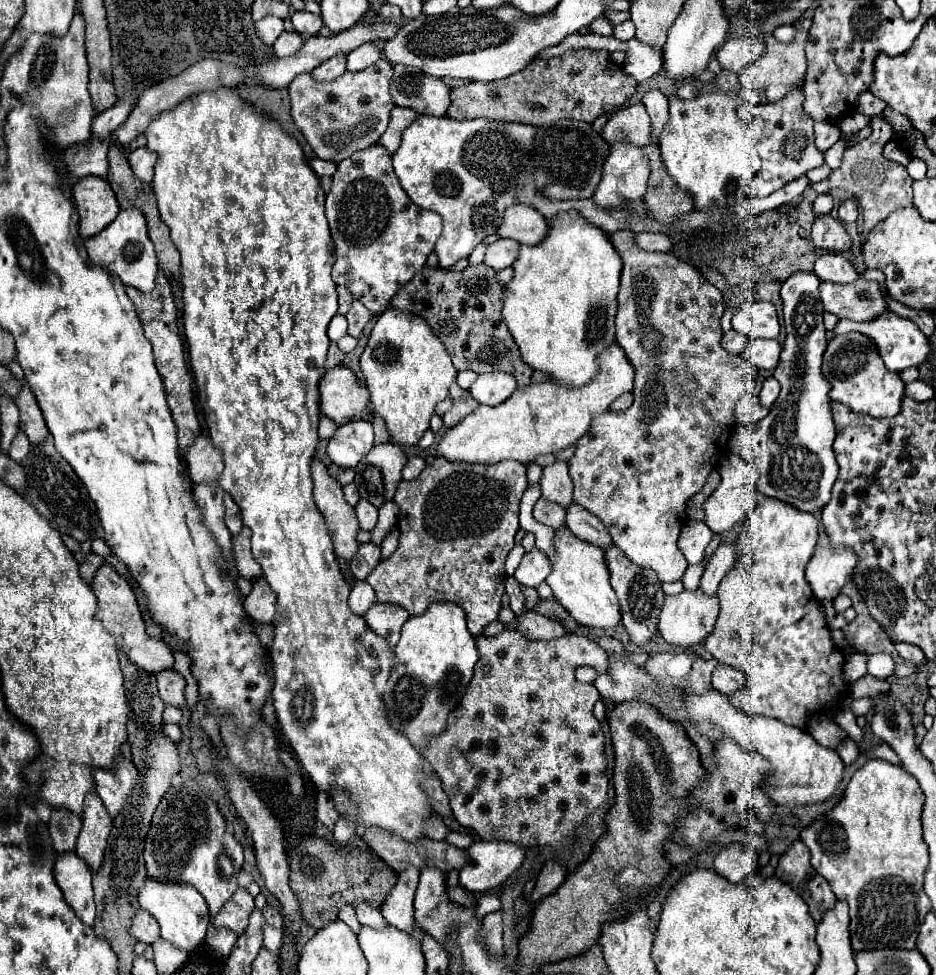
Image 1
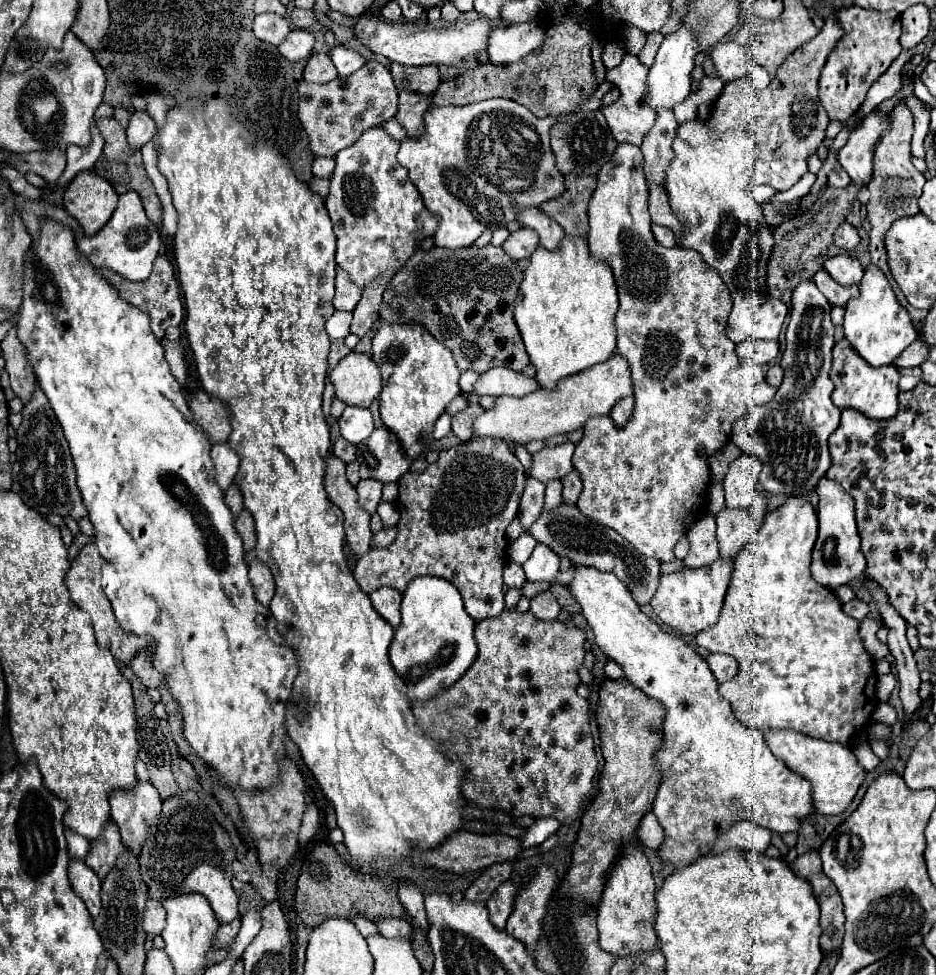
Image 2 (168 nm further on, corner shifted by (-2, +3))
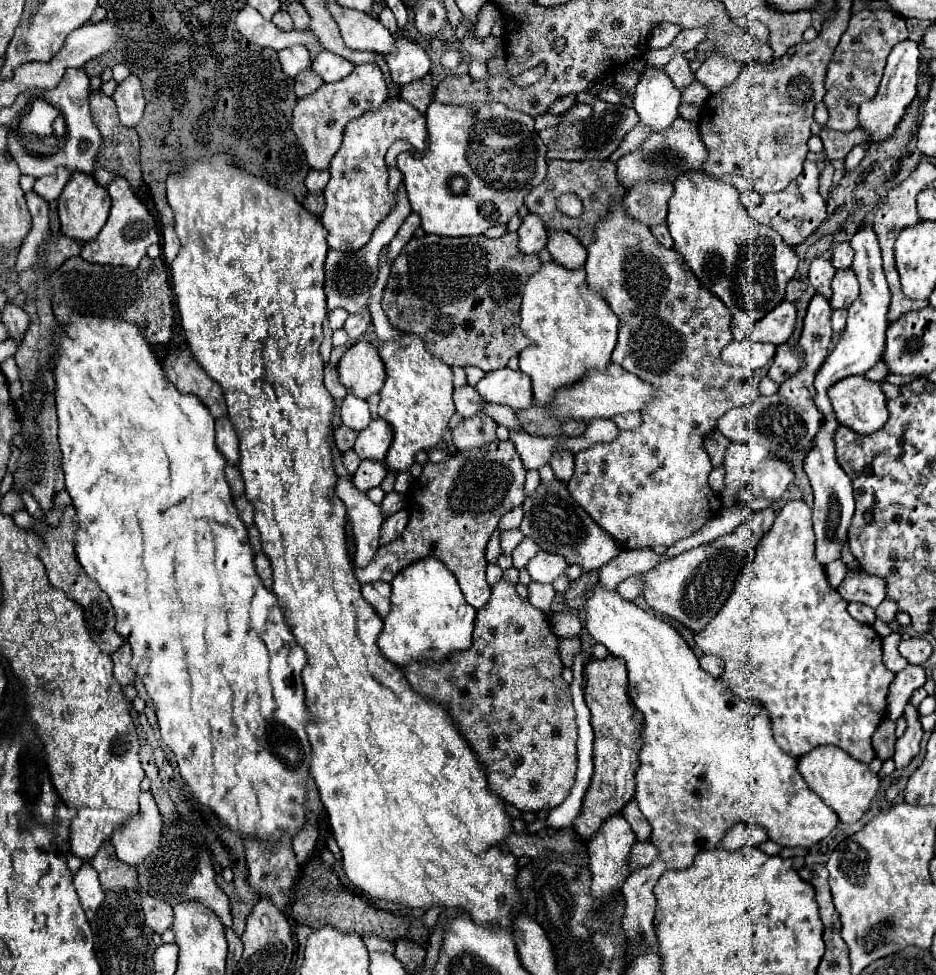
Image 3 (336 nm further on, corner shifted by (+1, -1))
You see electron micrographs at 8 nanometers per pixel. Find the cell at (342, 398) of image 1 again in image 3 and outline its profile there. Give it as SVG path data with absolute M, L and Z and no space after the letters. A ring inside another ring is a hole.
M359 341L351 345L341 357L339 379L349 393L367 399L373 393L379 393L385 383L385 365L379 357L375 345Z

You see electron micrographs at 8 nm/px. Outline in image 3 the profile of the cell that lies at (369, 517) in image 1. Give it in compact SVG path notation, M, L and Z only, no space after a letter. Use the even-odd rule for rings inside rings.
M363 459L359 469L353 475L353 485L359 491L369 491L373 487L379 487L381 481L385 479L385 475L387 475L387 469L385 469L385 465L381 461L377 461L377 459Z

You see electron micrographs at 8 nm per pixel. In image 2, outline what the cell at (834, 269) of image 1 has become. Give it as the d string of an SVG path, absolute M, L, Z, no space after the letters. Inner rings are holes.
M848 253L828 257L824 261L824 271L840 285L852 285L858 283L864 277L864 269L860 261Z

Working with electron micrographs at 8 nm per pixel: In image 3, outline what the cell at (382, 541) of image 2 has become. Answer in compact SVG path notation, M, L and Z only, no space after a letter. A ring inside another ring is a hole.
M405 509L397 511L395 515L389 515L389 517L387 517L387 521L385 521L385 525L383 525L381 545L385 545L385 543L391 543L393 539L397 539L397 537L403 533L403 529L405 529L407 521L409 521L409 513L407 513Z

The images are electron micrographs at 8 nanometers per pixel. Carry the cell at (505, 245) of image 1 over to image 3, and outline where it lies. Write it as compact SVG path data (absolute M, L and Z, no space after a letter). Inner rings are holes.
M527 213L519 227L519 251L537 253L547 245L547 229L539 215Z

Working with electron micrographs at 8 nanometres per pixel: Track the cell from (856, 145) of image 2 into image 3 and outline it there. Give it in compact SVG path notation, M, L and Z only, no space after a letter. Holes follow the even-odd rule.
M909 39L895 45L889 59L887 59L887 67L885 67L883 81L879 85L879 93L875 95L873 101L863 103L863 107L859 109L861 127L871 133L873 143L887 139L895 131L895 125L901 121L907 105L915 99L917 79L919 79L917 71L919 71L919 45L915 41L909 41Z

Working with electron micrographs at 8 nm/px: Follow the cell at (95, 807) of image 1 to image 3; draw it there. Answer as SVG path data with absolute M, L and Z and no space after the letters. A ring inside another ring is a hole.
M111 841L103 843L99 847L99 851L97 851L97 855L89 863L97 869L101 887L105 891L139 889L137 869L135 867L127 867L125 863L119 863L119 859L115 859L115 851L113 851Z

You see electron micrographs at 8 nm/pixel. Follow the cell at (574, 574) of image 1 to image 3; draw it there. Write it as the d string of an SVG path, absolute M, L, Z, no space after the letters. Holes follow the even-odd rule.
M601 585L595 587L591 599L585 603L585 609L587 629L593 639L603 643L611 655L621 657L627 663L629 697L635 709L643 713L643 747L639 751L639 769L635 775L635 799L641 813L653 827L651 841L659 847L659 857L655 863L631 873L625 879L621 893L625 895L627 905L621 923L627 941L643 939L647 945L655 947L657 937L653 931L653 917L657 899L653 897L653 887L665 871L685 869L693 863L697 853L715 849L725 831L737 821L763 825L769 837L781 847L813 847L839 825L839 815L807 787L805 779L799 775L797 759L775 743L771 721L761 703L755 699L743 701L733 695L721 679L705 673L699 667L699 659L673 625L643 611L635 603L621 599L615 591L605 591ZM699 779L707 783L705 797L695 797L695 787L701 783Z

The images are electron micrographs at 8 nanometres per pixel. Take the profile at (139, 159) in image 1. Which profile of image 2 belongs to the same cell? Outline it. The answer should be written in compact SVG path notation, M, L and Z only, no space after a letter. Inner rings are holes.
M134 113L130 117L130 125L126 129L126 135L128 135L128 145L132 149L142 149L156 133L156 123L152 121L152 117L148 113Z

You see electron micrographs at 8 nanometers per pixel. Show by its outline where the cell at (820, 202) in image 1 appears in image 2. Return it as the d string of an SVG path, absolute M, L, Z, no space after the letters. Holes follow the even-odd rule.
M842 169L840 171L832 171L828 175L828 187L832 187L832 189L844 189L848 185L850 185L850 177Z

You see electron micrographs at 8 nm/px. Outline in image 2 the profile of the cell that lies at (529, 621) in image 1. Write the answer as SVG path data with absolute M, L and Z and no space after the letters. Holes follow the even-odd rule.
M544 591L540 595L536 595L532 601L530 601L530 613L536 617L536 619L542 619L542 621L558 621L558 613L560 613L560 607L556 603L556 599L552 597L550 591Z

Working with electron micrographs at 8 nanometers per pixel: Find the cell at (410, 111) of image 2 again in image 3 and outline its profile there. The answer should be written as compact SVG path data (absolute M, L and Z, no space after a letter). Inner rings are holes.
M431 73L423 79L417 79L413 83L407 83L401 87L401 97L409 101L419 113L425 113L431 99L433 99L433 77Z

